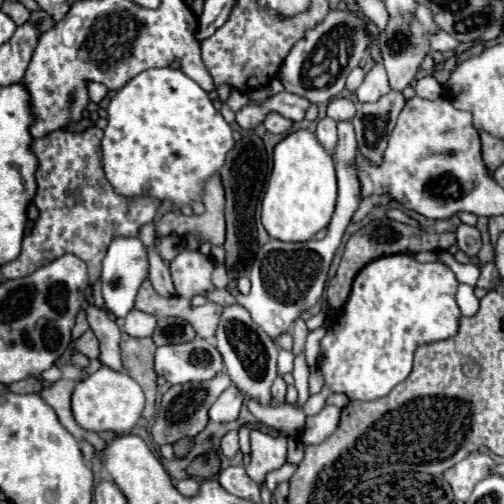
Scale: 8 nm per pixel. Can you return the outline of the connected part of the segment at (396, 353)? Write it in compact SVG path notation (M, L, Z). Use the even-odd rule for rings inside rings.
M389 255L371 261L353 281L351 295L343 307L343 315L327 329L319 349L319 369L331 393L343 393L351 401L373 401L391 393L413 367L413 353L419 343L443 341L457 335L461 309L455 301L455 273L445 263L419 263L411 255Z

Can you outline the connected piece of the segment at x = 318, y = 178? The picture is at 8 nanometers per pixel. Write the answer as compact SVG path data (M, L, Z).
M309 129L289 133L275 145L273 171L263 197L261 221L267 233L279 241L307 241L329 225L337 199L335 163L331 153Z

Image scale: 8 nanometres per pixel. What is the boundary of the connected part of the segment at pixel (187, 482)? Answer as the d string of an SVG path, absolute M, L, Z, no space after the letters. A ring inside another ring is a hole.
M181 479L177 483L177 491L183 495L183 497L193 497L199 489L199 483L195 479Z

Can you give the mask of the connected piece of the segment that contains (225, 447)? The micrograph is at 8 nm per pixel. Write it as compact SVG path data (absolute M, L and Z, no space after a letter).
M229 431L223 439L221 439L221 453L227 459L233 459L235 453L239 451L239 443L237 443L237 431Z

